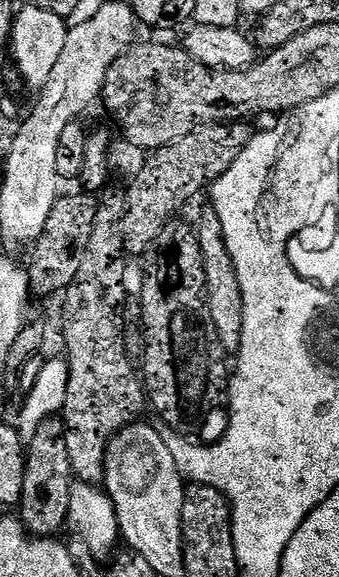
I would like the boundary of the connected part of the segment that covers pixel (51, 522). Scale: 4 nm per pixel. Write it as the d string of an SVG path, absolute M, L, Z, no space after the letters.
M51 417L41 424L40 429L34 434L33 438L27 442L25 451L27 454L25 481L22 483L22 498L19 503L19 519L23 527L35 538L56 537L60 529L66 525L69 508L69 494L73 483L72 462L69 461L69 450L66 449L64 441L64 430L62 417Z

